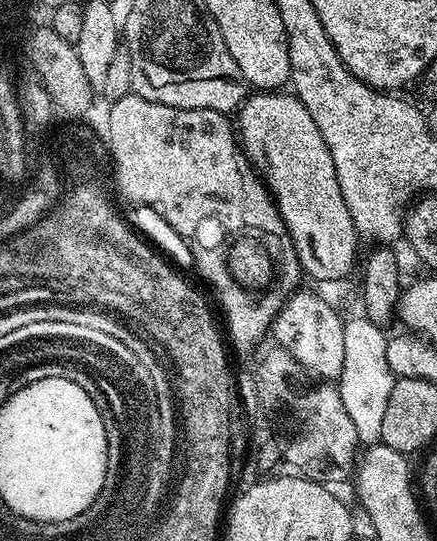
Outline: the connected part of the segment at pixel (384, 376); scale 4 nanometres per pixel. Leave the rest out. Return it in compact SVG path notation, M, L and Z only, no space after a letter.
M358 314L356 318L345 321L345 351L343 370L338 377L338 387L342 402L363 445L379 443L382 439L380 426L384 426L385 407L392 392L395 375L388 366L388 338L379 324L374 324L365 316Z

